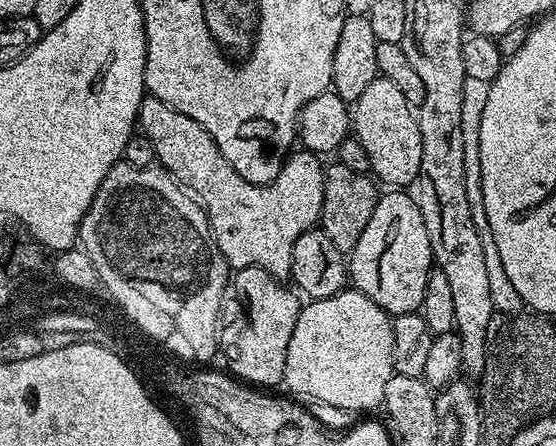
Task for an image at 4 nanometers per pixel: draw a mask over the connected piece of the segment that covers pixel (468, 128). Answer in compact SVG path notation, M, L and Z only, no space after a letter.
M466 77L463 83L463 159L465 160L465 186L467 187L467 203L471 207L471 219L475 219L475 231L479 231L479 243L483 243L483 255L487 258L487 279L491 283L491 299L494 310L498 314L516 315L522 312L523 302L519 291L511 284L507 271L503 271L503 262L499 259L499 251L495 248L495 235L491 235L491 227L487 223L487 211L483 207L483 187L481 186L481 168L479 167L479 123L483 119L483 107L487 107L487 91L489 82L483 79Z

